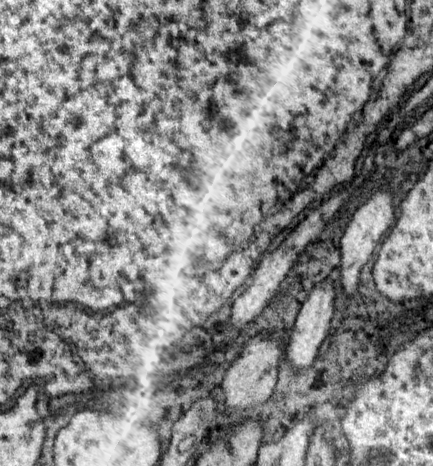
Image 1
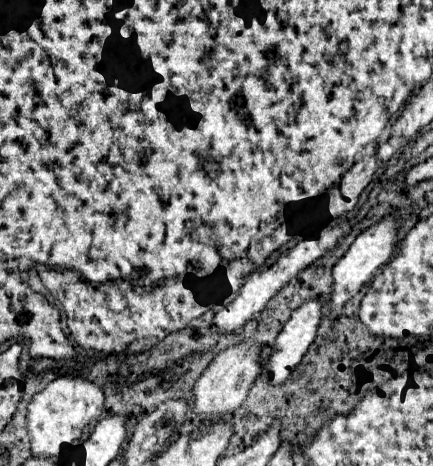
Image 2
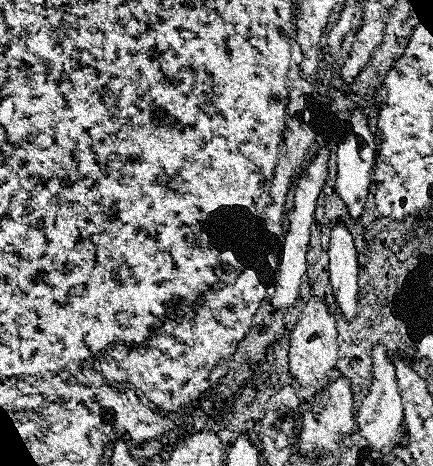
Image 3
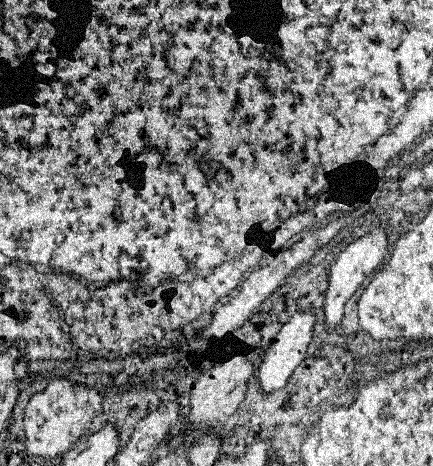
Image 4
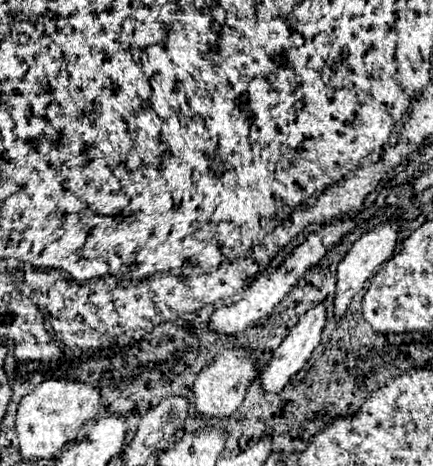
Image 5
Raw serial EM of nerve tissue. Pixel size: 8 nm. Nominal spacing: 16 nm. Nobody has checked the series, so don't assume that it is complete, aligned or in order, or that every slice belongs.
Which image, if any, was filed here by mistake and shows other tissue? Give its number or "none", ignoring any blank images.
none

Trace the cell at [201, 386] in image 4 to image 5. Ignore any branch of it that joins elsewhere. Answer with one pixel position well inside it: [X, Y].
[223, 387]

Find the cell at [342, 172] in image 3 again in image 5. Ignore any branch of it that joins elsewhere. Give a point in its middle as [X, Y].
[374, 249]

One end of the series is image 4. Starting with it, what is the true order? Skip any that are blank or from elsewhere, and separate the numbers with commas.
4, 1, 5, 2, 3

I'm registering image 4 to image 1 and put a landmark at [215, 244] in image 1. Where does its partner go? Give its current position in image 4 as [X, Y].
[209, 252]

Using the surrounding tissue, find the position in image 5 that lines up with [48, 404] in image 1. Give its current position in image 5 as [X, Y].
[15, 368]

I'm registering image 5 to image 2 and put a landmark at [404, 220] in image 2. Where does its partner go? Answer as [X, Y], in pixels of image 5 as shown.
[411, 221]

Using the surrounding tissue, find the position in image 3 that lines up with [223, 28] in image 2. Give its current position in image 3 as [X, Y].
[100, 62]

